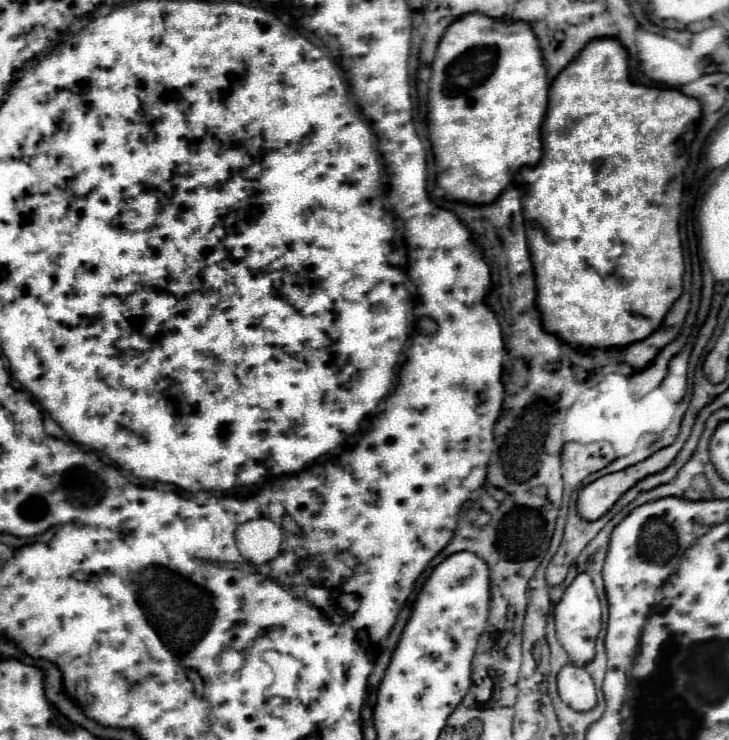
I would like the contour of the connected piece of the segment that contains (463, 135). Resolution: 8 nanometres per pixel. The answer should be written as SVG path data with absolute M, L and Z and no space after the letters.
M476 12L466 14L466 16L458 18L456 22L452 22L438 44L436 58L432 62L432 78L430 78L430 90L428 90L428 136L430 136L434 158L436 158L436 172L438 172L436 184L440 188L444 188L446 200L466 202L466 204L474 204L474 206L492 204L510 186L512 172L518 172L522 166L536 166L540 162L540 152L542 152L540 126L542 126L542 120L546 114L546 106L548 106L546 68L542 62L542 52L540 52L538 40L526 22L492 20L492 18L488 18L484 14L476 14Z

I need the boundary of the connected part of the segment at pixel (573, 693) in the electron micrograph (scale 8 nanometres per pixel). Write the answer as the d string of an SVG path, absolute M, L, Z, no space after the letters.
M566 664L558 674L558 692L564 704L572 710L592 710L598 702L596 688L584 668Z

